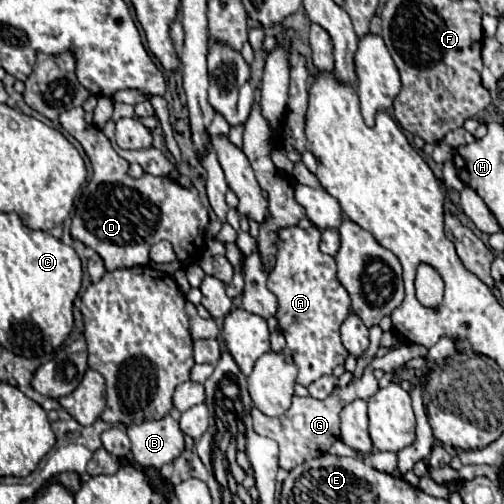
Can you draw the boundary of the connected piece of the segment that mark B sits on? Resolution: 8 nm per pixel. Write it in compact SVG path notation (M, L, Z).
M170 415L160 421L144 421L128 427L134 461L140 467L162 469L184 451L184 433Z

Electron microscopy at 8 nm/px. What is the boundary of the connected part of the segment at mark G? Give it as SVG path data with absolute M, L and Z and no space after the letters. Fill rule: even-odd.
M368 365L364 369L362 379L350 381L348 387L344 387L344 389L336 387L332 391L332 395L328 399L324 399L324 401L312 399L310 395L308 397L294 397L292 399L292 407L282 417L266 417L258 409L252 409L254 431L258 435L274 439L280 445L280 467L284 467L284 469L290 471L296 465L300 465L300 463L304 463L308 459L320 457L320 455L324 455L328 451L328 447L340 437L340 411L348 403L352 403L354 399L368 401L378 391L378 381L376 381L376 377L374 377L372 371L374 369Z

